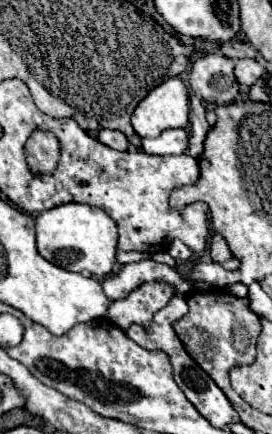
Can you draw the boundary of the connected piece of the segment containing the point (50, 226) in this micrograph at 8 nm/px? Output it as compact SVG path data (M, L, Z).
M63 204L41 212L35 216L37 226L37 250L39 254L71 272L87 272L93 276L109 276L113 272L113 264L117 262L117 224L115 220L103 212L101 208L91 208L87 204Z

